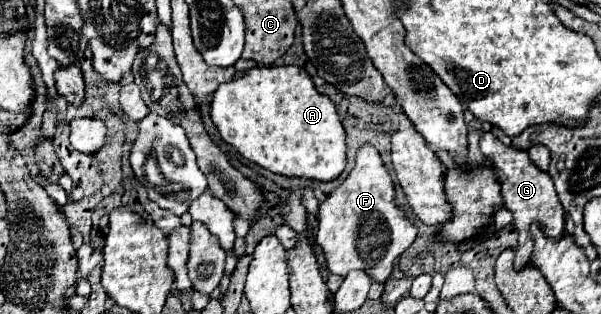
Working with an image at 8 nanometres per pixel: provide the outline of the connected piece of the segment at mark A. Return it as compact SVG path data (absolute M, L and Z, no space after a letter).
M253 67L243 75L221 83L211 93L211 119L225 143L233 145L249 161L281 175L331 181L345 169L345 131L329 97L321 95L309 75L291 67Z

